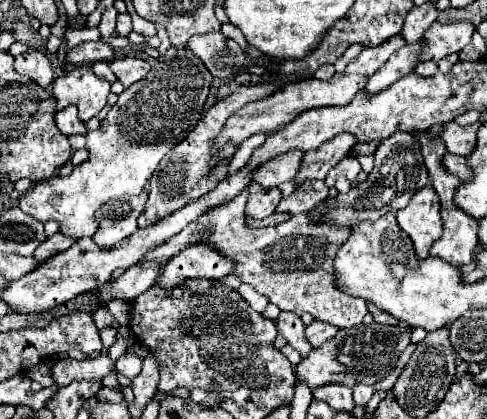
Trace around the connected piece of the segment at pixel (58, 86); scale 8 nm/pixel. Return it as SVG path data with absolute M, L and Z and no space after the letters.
M88 66L70 70L52 82L56 110L74 104L84 122L88 122L92 116L98 116L98 112L106 106L108 94L110 84L102 78L96 78Z

